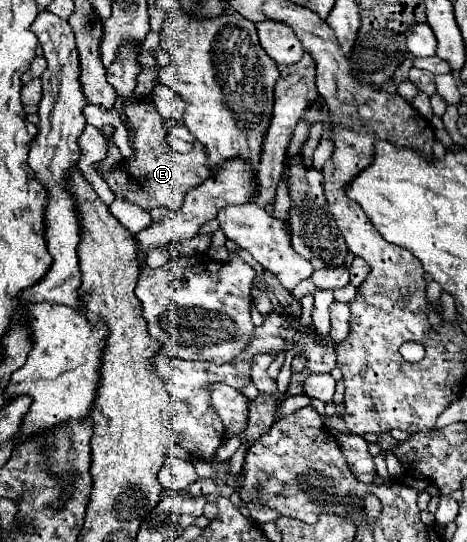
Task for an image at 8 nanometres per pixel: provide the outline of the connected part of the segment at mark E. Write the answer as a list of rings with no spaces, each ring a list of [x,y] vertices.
[[[140,100],[126,102],[124,114],[128,122],[134,126],[132,144],[134,144],[136,160],[118,164],[112,172],[102,174],[102,178],[108,182],[108,186],[116,196],[130,200],[132,204],[144,210],[152,210],[158,206],[168,206],[172,210],[180,208],[186,190],[200,186],[212,174],[204,146],[200,146],[200,142],[194,142],[194,148],[188,154],[180,154],[180,152],[168,154],[168,142],[166,142],[168,128],[164,126],[160,114],[156,112],[154,102],[140,102]]]

